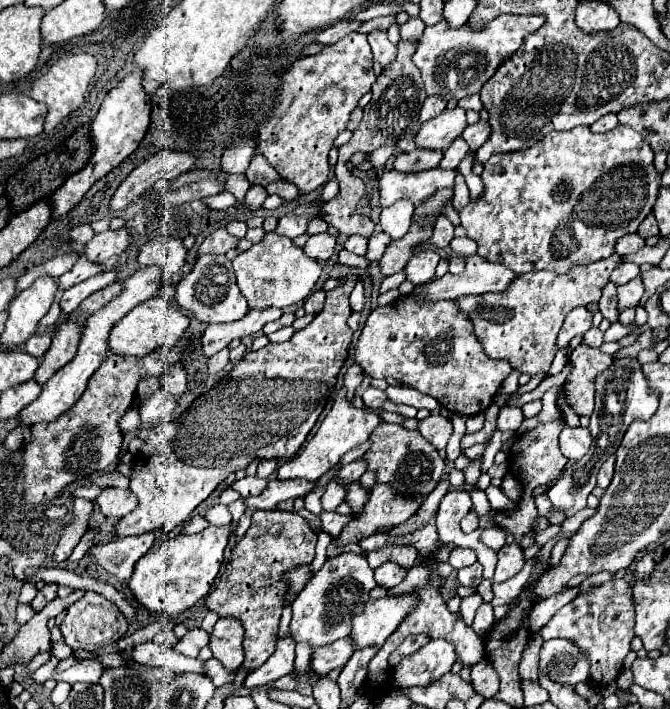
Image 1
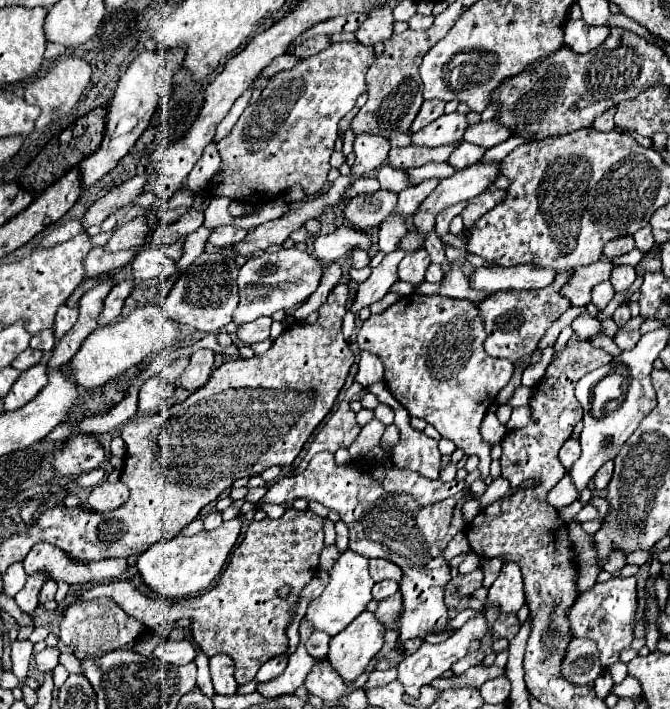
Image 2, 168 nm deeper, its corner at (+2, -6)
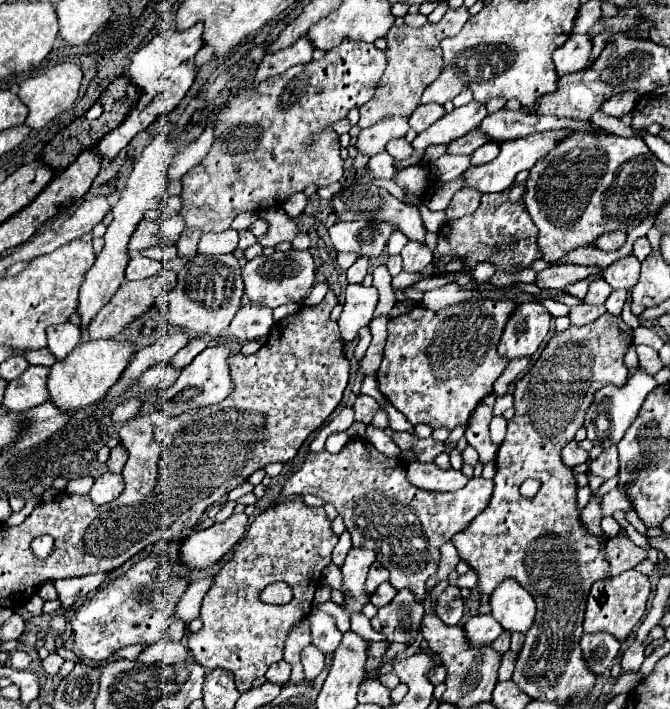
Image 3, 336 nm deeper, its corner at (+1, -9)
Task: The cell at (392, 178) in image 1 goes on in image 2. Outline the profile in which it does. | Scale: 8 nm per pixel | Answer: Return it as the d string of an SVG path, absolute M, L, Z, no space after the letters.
M383 165L377 169L377 181L381 183L383 189L393 189L395 193L409 187L409 177L403 171L393 169L391 165Z

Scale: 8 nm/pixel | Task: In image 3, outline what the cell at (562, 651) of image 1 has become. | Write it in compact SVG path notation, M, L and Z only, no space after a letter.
M594 632L594 634L582 634L580 638L584 662L596 676L604 674L608 666L614 662L614 658L620 652L620 642L610 636L608 632Z

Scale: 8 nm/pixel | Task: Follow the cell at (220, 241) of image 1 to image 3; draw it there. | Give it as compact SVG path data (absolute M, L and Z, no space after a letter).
M394 116L394 118L386 118L386 120L380 120L378 124L366 128L360 132L358 136L358 152L364 154L364 156L374 156L378 152L384 152L386 150L386 144L390 140L396 140L396 138L402 138L406 132L408 132L408 118L400 118L400 116Z

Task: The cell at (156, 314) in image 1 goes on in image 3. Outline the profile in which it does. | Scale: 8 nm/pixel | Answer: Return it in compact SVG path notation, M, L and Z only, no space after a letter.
M86 340L66 356L66 360L58 360L50 368L48 376L48 390L50 400L54 400L62 410L76 410L82 406L90 406L98 402L120 378L120 374L126 370L130 360L136 354L136 344L132 340Z

